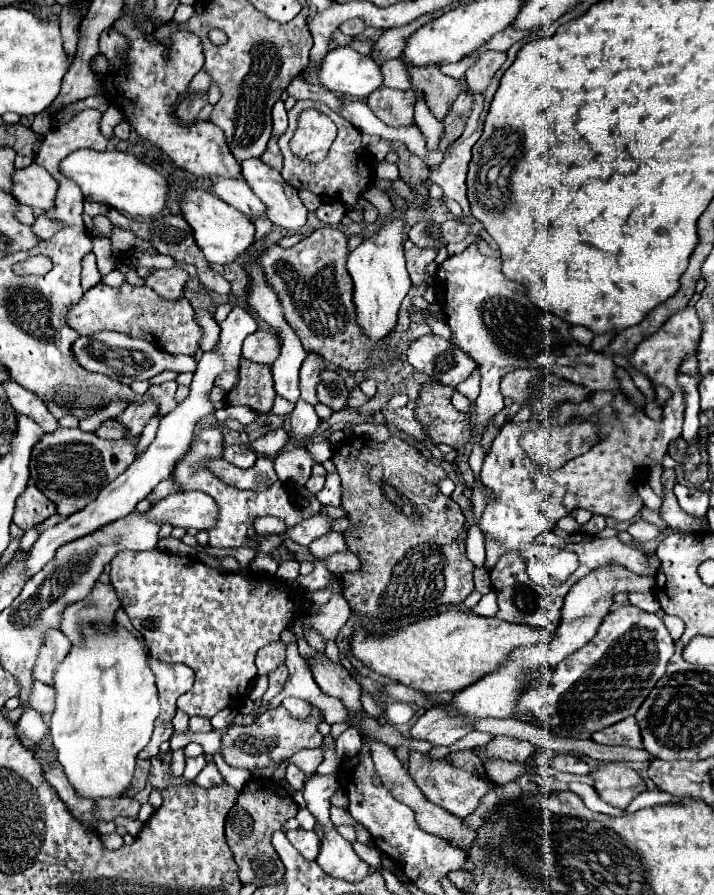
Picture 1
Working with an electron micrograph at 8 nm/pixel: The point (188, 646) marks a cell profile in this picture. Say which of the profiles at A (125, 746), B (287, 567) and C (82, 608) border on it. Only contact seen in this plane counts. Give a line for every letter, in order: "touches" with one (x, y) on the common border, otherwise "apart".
A: touches (147, 648)
B: touches (282, 579)
C: touches (116, 594)

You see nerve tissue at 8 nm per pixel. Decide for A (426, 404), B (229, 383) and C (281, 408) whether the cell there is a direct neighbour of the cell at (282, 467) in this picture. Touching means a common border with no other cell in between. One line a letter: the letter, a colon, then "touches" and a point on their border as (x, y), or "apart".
A: apart
B: apart
C: apart

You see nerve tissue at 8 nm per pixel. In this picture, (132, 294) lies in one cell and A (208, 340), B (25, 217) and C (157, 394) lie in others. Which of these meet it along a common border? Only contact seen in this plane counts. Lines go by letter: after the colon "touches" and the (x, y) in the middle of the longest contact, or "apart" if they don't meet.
A: touches (198, 327)
B: apart
C: apart

